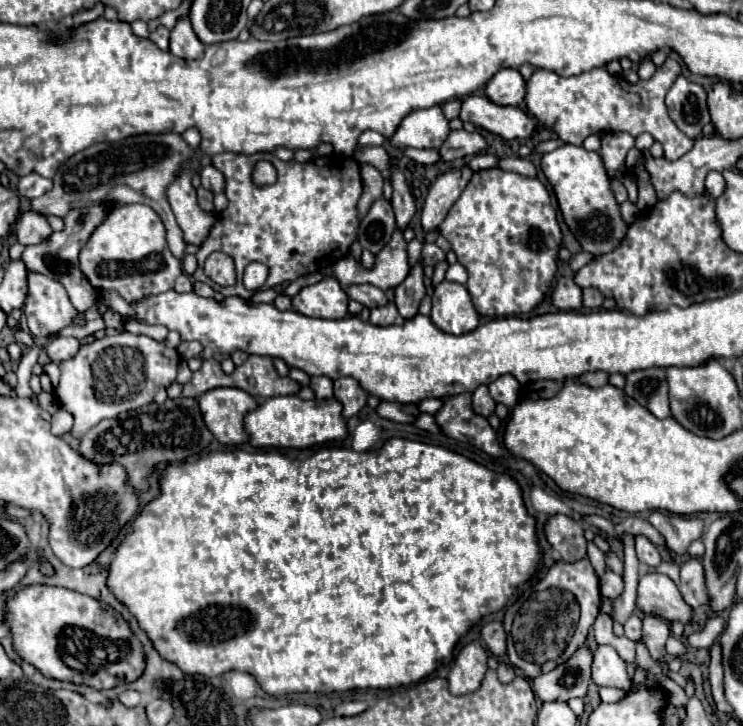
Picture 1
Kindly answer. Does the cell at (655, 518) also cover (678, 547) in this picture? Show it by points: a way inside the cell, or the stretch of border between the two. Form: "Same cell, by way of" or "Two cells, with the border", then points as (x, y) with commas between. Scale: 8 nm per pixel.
Same cell, by way of (669, 530)

